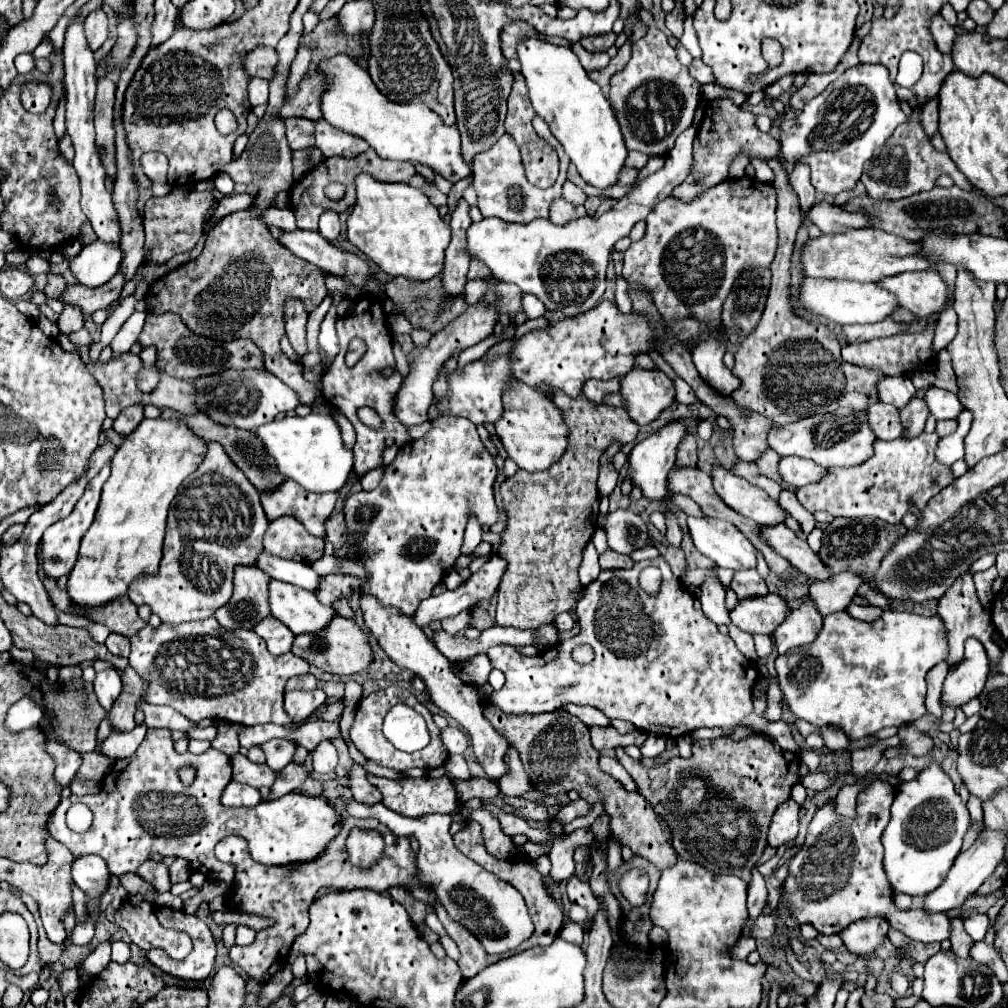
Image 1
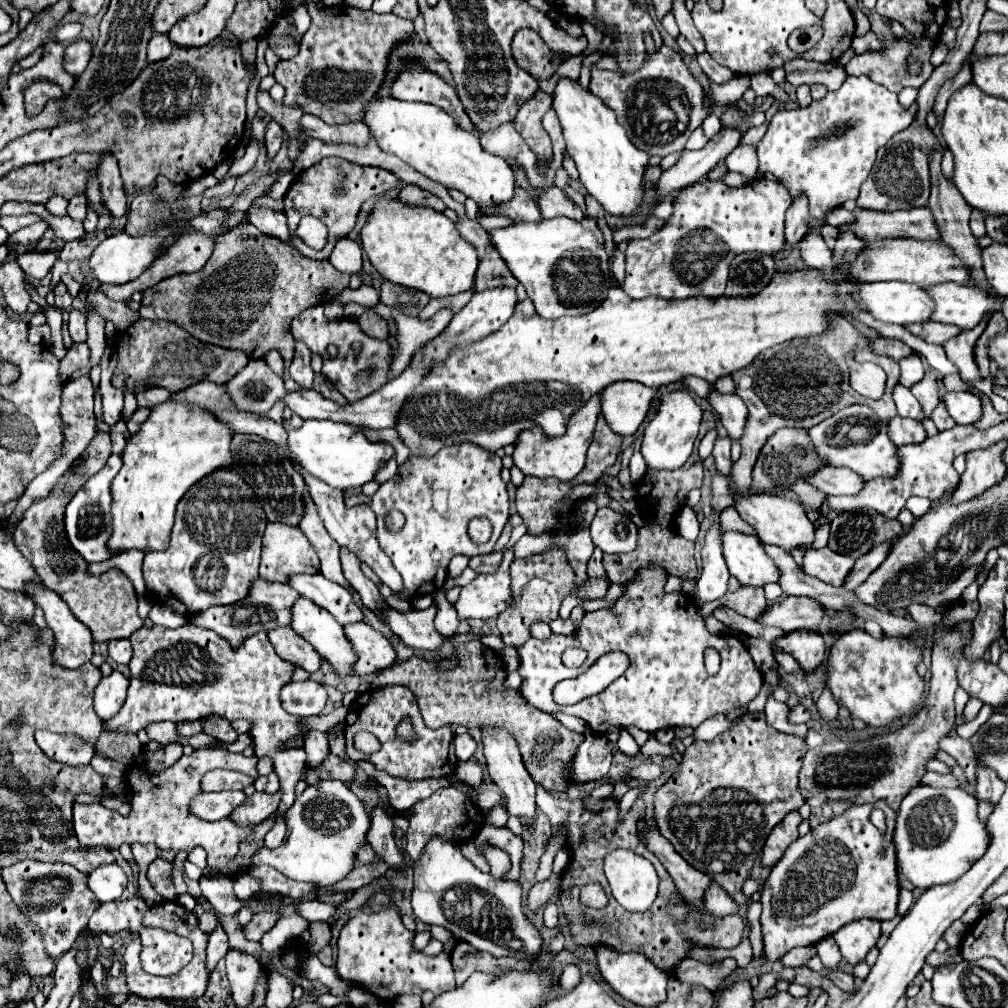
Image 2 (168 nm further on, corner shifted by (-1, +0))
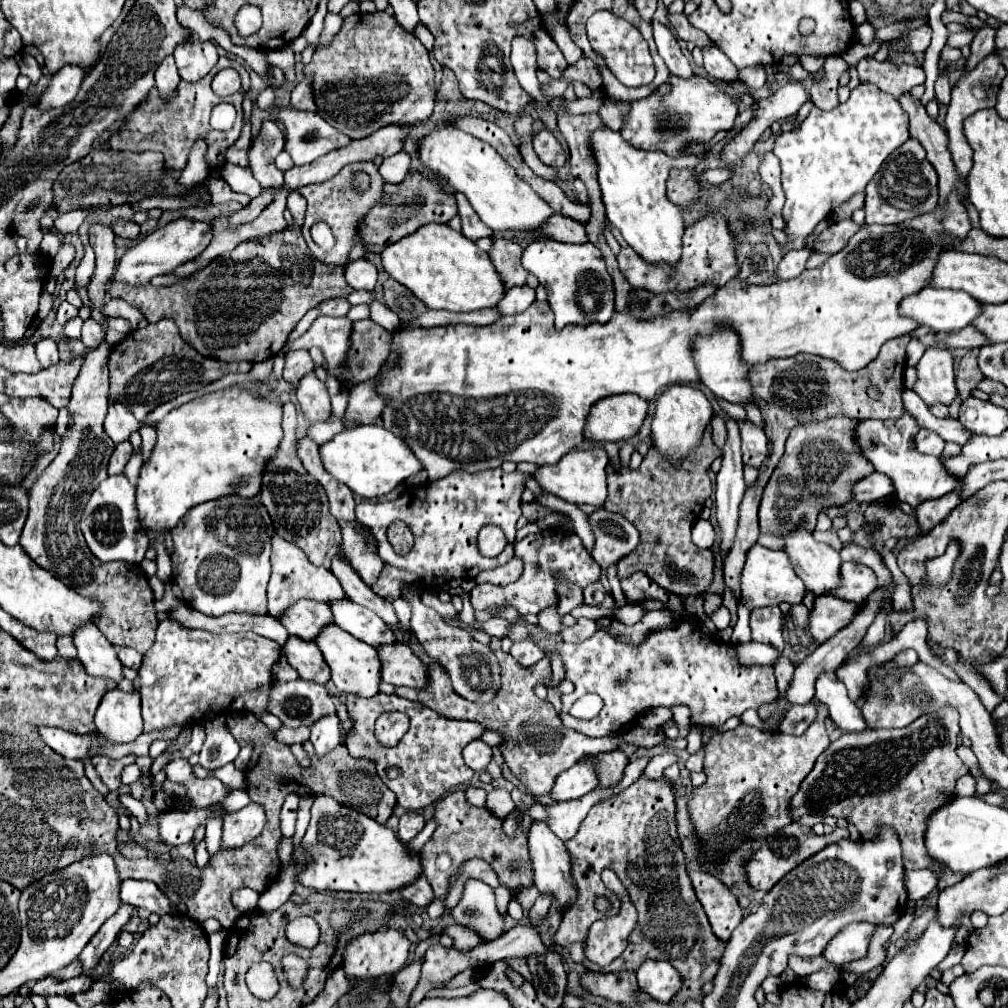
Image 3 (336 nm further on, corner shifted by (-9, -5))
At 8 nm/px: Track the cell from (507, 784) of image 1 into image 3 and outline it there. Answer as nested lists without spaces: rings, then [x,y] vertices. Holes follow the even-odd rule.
[[[640,777],[630,789],[624,789],[618,797],[610,797],[606,801],[596,803],[586,819],[580,823],[578,833],[564,841],[568,853],[570,853],[570,867],[572,867],[572,879],[576,885],[576,901],[574,905],[566,907],[566,913],[562,917],[562,923],[553,936],[551,946],[558,943],[570,951],[570,957],[576,963],[582,963],[588,971],[602,971],[602,973],[618,973],[618,971],[636,971],[646,959],[666,959],[678,969],[682,977],[682,987],[670,1001],[672,1007],[678,1007],[690,999],[702,1001],[704,991],[702,985],[706,981],[712,981],[716,971],[720,969],[720,959],[726,949],[726,941],[720,941],[710,923],[708,917],[696,899],[696,893],[692,889],[692,883],[686,873],[684,853],[680,849],[680,841],[676,835],[674,825],[674,793],[672,785],[666,779],[650,781],[646,777]],[[626,859],[634,861],[642,873],[646,873],[648,887],[644,891],[634,889],[630,885],[630,879],[626,877]],[[604,869],[612,869],[618,879],[624,883],[630,901],[638,909],[638,925],[634,933],[628,939],[626,951],[614,959],[604,969],[598,969],[598,965],[590,963],[582,953],[582,941],[586,939],[586,929],[602,917],[592,905],[596,895],[604,895],[612,901],[612,909],[606,915],[618,913],[618,895],[612,893],[608,887],[604,887],[600,873]]]

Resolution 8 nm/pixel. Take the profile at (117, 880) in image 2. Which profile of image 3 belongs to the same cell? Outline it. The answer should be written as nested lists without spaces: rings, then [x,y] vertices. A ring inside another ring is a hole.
[[[126,879],[120,883],[120,901],[132,907],[144,907],[150,913],[168,915],[178,913],[178,909],[160,893],[160,889],[152,881]]]

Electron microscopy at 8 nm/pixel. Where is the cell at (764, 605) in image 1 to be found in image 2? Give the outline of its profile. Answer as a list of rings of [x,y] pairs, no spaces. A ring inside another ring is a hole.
[[[788,596],[782,602],[774,604],[772,608],[766,608],[766,612],[758,622],[768,626],[780,626],[786,632],[794,630],[818,632],[824,614],[826,608],[822,608],[822,604],[818,604],[816,600],[810,600],[806,596],[804,598]]]

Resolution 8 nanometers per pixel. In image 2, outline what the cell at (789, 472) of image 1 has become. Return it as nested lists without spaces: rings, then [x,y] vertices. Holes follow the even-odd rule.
[[[824,466],[818,472],[810,474],[806,482],[820,488],[828,496],[840,496],[840,494],[858,494],[866,480],[856,472],[850,472],[850,468]]]

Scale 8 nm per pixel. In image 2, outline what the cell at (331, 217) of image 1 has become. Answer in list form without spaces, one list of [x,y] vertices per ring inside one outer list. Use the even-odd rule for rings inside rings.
[[[350,238],[338,240],[338,244],[332,250],[330,264],[344,274],[358,274],[362,270],[362,250],[360,250],[360,246]]]

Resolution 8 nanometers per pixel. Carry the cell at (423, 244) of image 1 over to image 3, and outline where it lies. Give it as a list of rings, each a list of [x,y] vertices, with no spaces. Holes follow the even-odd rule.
[[[448,223],[422,225],[416,233],[386,245],[380,255],[384,271],[420,297],[428,309],[460,313],[492,307],[502,299],[504,285],[488,253],[478,249],[476,243],[460,231],[454,231]]]

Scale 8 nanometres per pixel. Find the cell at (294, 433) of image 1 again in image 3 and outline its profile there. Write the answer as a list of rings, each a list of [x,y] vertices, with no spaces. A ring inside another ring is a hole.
[[[360,425],[336,433],[330,441],[320,445],[320,457],[326,473],[346,485],[354,495],[362,499],[376,499],[392,491],[398,483],[412,477],[422,469],[412,449],[394,433],[386,431],[384,425]]]

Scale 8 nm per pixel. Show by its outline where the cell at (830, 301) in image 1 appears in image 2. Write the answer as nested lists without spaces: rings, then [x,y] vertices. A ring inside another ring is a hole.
[[[872,282],[862,284],[860,292],[870,314],[888,324],[928,322],[934,312],[934,302],[928,290],[916,284],[902,282]]]

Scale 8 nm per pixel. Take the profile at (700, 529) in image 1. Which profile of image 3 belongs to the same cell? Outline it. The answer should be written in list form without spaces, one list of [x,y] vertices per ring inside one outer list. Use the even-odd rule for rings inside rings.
[[[754,545],[746,553],[746,563],[740,577],[740,589],[742,589],[742,601],[738,603],[738,621],[734,625],[732,643],[752,643],[752,633],[748,625],[750,611],[760,605],[778,605],[782,601],[786,603],[800,603],[806,593],[806,585],[802,585],[802,579],[794,573],[794,567],[790,565],[784,551],[772,551],[762,545]]]

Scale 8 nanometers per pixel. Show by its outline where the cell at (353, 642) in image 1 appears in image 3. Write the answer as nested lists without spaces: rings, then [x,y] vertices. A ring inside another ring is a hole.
[[[396,641],[390,645],[378,645],[378,659],[382,663],[382,679],[390,685],[426,687],[426,665],[412,653],[408,643]]]

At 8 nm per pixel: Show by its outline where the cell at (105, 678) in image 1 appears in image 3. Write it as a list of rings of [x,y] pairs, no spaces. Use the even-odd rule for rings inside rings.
[[[118,687],[110,689],[98,705],[96,727],[102,735],[110,737],[112,743],[134,741],[142,733],[140,693],[124,693]]]

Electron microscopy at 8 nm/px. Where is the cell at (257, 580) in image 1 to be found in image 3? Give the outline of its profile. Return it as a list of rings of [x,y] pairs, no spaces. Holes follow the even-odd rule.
[[[300,599],[292,607],[288,607],[278,621],[286,627],[290,635],[312,641],[318,635],[318,629],[322,625],[332,623],[332,613],[330,613],[328,603]]]

